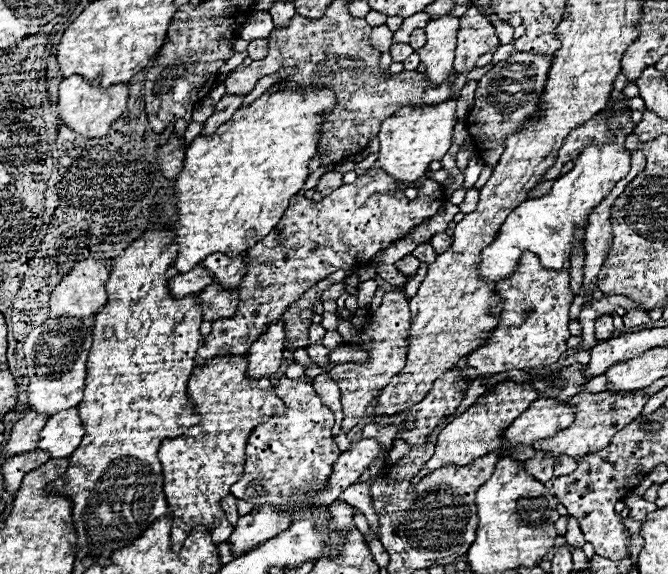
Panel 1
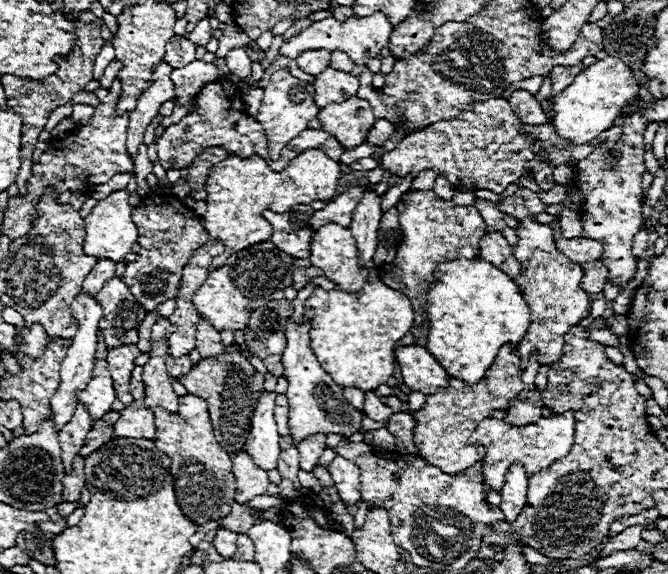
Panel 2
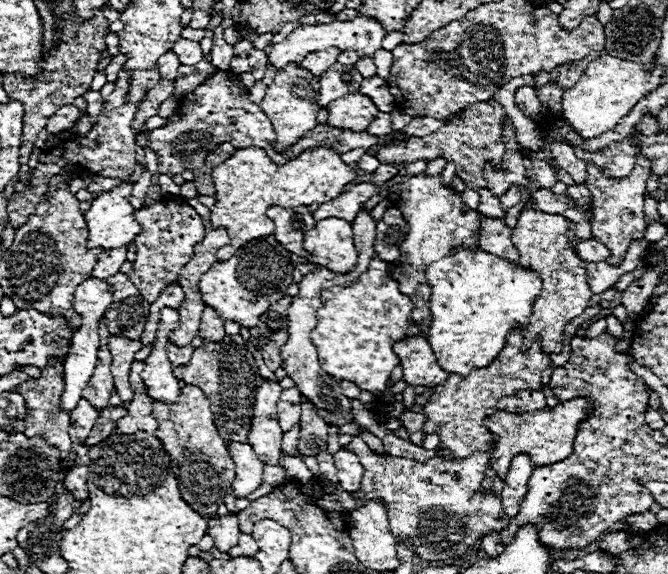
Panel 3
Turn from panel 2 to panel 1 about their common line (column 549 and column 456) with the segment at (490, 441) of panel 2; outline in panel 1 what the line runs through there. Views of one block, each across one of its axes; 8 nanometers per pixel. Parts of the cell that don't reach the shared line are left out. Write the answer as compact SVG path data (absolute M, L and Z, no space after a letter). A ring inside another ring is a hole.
M506 380L504 384L500 384L496 388L496 392L486 394L480 398L480 402L472 404L464 414L460 414L458 418L454 418L438 436L436 448L434 448L434 456L424 464L424 468L412 478L412 486L418 484L418 480L422 480L426 474L444 468L444 466L468 466L472 464L476 458L486 456L488 452L492 452L494 448L498 448L498 444L502 444L502 440L498 440L500 432L504 428L508 428L524 410L530 408L530 404L538 398L538 392L532 388L530 382L512 382Z

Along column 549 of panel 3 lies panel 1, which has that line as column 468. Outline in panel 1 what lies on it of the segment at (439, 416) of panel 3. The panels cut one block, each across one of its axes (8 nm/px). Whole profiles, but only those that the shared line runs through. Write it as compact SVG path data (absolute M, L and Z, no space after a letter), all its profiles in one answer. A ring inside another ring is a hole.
M524 252L518 272L510 276L510 280L497 283L495 291L504 304L502 318L498 318L498 326L488 334L484 344L466 358L468 366L476 368L480 378L510 370L550 366L566 352L566 340L570 338L568 310L572 304L568 268L570 264L566 264L562 272L548 272L540 266L536 254Z

